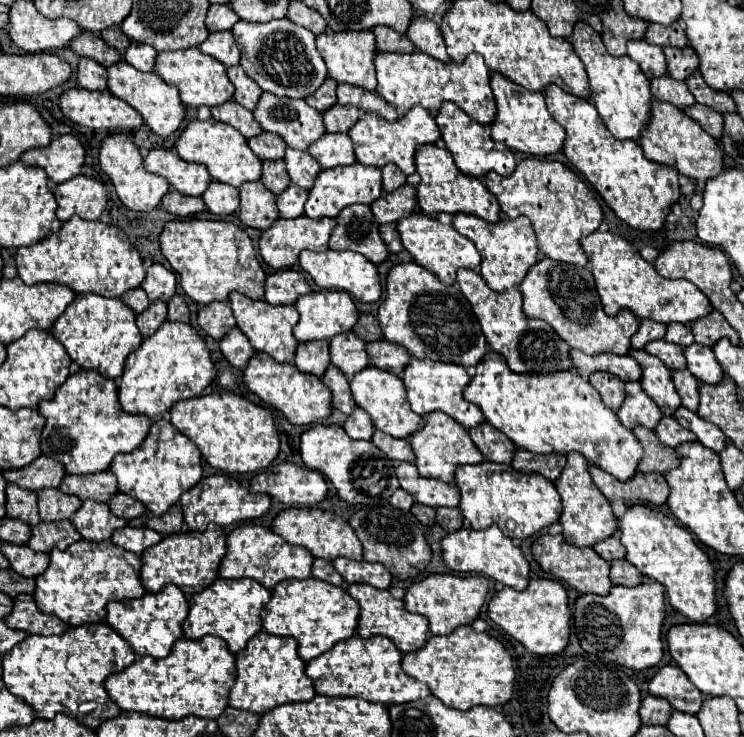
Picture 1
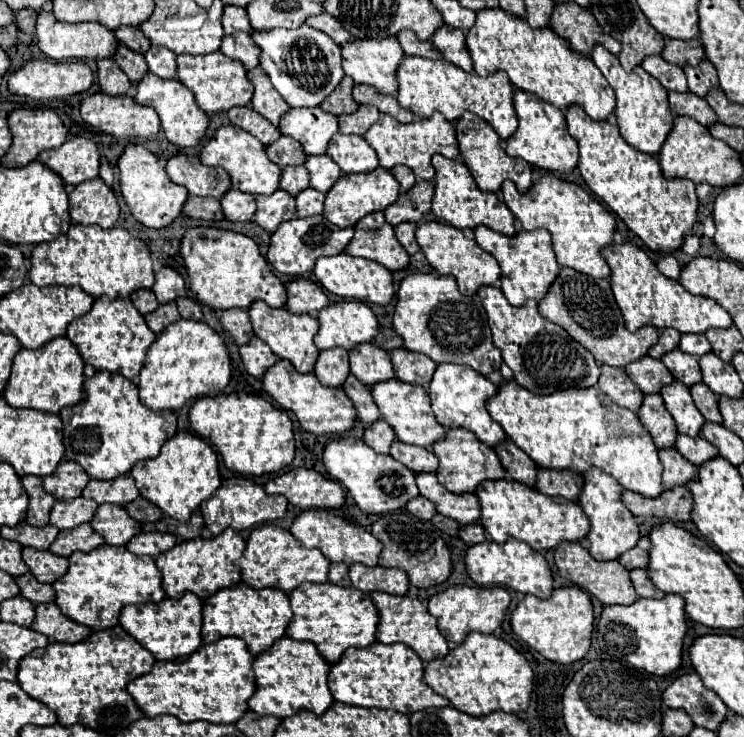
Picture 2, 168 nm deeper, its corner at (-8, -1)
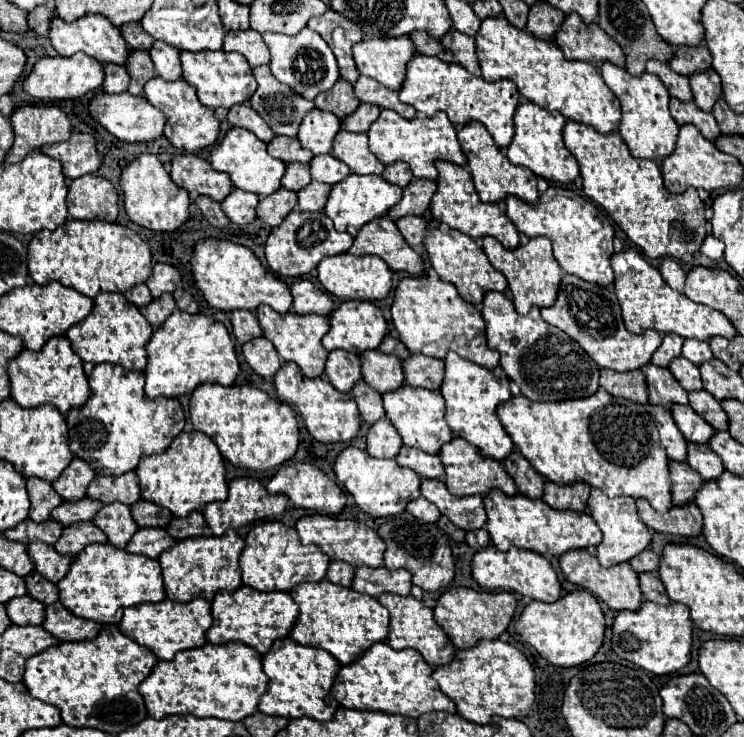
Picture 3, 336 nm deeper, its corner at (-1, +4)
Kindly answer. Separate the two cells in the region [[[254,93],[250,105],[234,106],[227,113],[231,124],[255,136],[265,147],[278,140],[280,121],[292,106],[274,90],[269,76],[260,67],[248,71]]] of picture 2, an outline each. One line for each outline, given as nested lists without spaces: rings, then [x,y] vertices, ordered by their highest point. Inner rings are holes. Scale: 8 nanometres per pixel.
[[[260,67],[253,68],[248,71],[249,80],[253,83],[254,93],[250,106],[255,112],[260,113],[273,126],[279,127],[280,121],[292,106],[274,90],[273,84],[269,80],[269,76]]]
[[[250,105],[234,106],[234,108],[230,108],[226,113],[227,116],[229,116],[228,119],[231,121],[231,124],[255,136],[265,147],[282,136],[278,127],[273,126],[273,124],[260,113],[255,112]]]

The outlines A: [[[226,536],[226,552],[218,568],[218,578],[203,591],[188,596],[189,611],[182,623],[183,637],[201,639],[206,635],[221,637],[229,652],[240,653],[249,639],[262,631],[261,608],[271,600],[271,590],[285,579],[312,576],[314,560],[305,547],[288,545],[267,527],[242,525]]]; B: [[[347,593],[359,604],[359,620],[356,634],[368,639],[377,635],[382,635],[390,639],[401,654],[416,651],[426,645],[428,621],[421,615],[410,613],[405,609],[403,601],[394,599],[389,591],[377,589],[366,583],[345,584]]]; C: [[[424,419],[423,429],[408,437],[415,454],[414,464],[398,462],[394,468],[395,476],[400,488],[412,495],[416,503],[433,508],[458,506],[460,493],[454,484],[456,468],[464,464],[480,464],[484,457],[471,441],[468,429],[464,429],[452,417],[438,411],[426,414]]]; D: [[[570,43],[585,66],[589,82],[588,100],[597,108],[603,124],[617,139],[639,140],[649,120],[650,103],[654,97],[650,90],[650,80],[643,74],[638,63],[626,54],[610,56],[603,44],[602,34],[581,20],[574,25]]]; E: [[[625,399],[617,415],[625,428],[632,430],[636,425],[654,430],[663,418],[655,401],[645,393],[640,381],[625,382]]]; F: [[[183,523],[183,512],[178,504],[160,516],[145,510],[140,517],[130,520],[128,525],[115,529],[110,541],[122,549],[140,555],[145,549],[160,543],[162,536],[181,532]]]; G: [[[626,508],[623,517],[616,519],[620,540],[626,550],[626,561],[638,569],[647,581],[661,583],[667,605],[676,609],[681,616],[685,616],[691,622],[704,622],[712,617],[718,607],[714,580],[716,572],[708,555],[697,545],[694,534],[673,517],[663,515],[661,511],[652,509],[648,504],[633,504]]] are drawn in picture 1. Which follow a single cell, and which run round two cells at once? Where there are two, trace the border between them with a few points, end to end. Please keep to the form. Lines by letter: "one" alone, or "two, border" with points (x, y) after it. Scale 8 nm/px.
A: two, border (218, 577), (253, 578), (270, 590)
B: one
C: two, border (415, 464), (415, 468), (422, 476), (431, 476), (453, 484)
D: one
E: one
F: two, border (128, 523), (130, 526), (152, 528), (161, 536)
G: one

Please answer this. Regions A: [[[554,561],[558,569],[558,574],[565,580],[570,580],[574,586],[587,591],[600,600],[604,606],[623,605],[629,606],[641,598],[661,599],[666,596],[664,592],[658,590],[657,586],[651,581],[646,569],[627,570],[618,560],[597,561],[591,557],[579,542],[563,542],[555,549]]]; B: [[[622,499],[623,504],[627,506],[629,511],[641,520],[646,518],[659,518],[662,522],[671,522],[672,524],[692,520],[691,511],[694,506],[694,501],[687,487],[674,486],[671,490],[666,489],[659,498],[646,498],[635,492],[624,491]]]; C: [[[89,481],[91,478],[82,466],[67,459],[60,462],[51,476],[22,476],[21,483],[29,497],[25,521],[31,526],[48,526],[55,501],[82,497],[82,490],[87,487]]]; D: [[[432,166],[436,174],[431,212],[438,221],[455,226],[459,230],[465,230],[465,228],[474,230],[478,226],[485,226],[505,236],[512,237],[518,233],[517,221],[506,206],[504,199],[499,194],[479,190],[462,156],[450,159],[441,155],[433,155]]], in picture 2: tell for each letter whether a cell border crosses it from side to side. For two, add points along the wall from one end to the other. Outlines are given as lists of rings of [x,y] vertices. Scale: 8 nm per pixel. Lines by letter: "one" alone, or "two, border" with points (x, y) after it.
A: two, border (630, 571), (630, 580), (634, 590), (640, 596)
B: one
C: two, border (42, 478), (42, 487), (56, 499)
D: one

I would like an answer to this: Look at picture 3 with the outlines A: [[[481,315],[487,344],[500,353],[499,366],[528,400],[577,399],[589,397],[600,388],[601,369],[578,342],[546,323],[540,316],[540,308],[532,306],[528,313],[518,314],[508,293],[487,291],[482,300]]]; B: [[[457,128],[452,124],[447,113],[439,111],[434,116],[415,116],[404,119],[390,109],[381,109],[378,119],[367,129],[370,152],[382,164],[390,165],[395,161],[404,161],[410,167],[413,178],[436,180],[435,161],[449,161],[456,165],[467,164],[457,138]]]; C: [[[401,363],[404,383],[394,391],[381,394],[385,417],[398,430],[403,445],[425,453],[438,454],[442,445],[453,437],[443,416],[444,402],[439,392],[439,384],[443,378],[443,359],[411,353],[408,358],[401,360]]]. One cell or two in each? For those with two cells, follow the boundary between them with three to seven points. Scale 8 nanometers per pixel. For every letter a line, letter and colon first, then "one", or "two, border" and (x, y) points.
A: one
B: one
C: two, border (404, 383), (421, 386), (438, 390)

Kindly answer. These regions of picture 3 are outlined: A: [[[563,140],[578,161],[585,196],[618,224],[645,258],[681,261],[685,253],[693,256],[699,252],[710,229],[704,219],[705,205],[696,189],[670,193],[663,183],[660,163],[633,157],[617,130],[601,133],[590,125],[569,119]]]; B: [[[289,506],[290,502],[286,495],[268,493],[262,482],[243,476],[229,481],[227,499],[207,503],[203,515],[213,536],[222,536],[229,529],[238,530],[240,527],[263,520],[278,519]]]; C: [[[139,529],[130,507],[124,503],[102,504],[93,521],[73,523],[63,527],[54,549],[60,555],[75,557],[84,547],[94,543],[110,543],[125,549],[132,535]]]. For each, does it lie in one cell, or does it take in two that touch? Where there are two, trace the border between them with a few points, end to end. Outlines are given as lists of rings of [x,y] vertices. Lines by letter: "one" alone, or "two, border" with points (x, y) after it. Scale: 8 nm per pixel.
A: one
B: one
C: two, border (91, 523), (101, 530), (107, 542)

